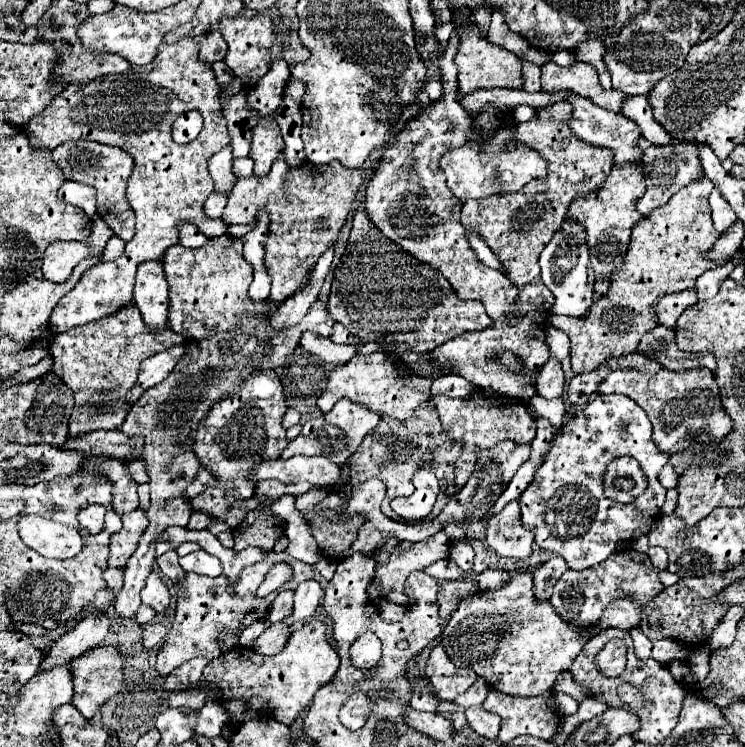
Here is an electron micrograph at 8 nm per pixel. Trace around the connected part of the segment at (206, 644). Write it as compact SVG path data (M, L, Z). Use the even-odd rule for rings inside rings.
M270 551L264 561L246 567L236 583L236 589L240 589L234 595L226 593L226 585L228 579L224 579L224 575L220 577L204 577L204 575L196 575L196 573L186 573L186 581L180 583L180 591L178 591L178 605L176 605L176 617L174 617L174 625L170 635L166 637L166 641L160 645L158 651L158 661L156 661L156 669L160 671L160 675L168 675L172 669L180 667L180 663L192 659L192 657L200 657L200 655L208 655L208 659L220 657L220 645L218 645L218 635L222 629L232 629L234 633L240 633L244 627L260 621L266 617L270 603L274 601L274 597L278 593L270 593L264 599L256 597L256 589L258 585L264 581L264 575L268 573L268 569L276 563L276 561L286 561L294 565L294 575L292 579L282 587L282 589L294 589L298 587L302 581L314 579L314 567L300 563L298 559L294 559L290 553L282 551L282 553L274 553Z

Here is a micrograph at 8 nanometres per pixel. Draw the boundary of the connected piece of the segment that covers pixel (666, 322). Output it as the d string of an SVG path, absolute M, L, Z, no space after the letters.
M688 289L688 291L680 291L680 293L660 297L652 307L652 311L656 315L656 323L664 325L668 329L674 329L674 323L680 317L680 313L684 309L692 307L696 301L698 301L696 289Z

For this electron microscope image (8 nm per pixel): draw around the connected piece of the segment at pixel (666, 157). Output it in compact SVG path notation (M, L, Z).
M680 143L680 145L650 145L644 155L642 155L642 165L644 165L644 181L646 181L646 193L644 197L638 199L638 211L642 215L648 215L656 207L668 203L668 199L688 185L690 181L698 179L702 175L700 159L696 155L696 147L690 143Z

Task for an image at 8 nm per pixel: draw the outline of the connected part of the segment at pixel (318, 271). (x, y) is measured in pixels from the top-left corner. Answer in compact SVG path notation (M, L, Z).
M326 251L326 253L318 259L318 263L316 263L316 267L314 267L308 283L304 285L304 289L298 291L296 295L288 297L288 299L274 311L272 327L276 327L276 329L278 329L278 327L292 327L292 325L296 325L296 323L304 317L304 313L308 311L308 307L310 307L310 305L318 299L318 295L320 295L324 277L326 277L331 270L333 258L334 251Z

